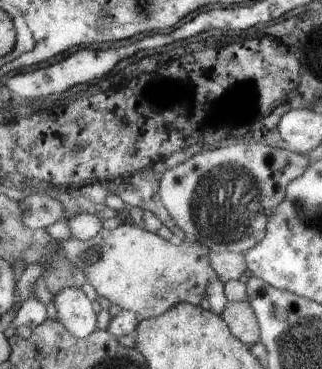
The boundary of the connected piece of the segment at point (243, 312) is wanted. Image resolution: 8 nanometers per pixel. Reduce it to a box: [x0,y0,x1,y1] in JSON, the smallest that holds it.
[219,302,259,348]

